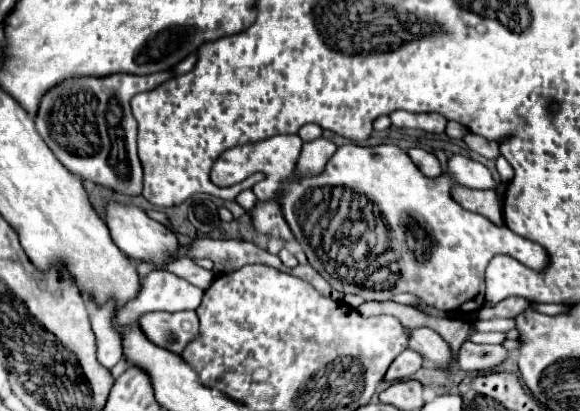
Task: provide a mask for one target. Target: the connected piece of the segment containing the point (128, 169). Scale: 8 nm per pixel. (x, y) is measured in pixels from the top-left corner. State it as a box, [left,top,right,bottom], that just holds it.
[35,71,173,195]

